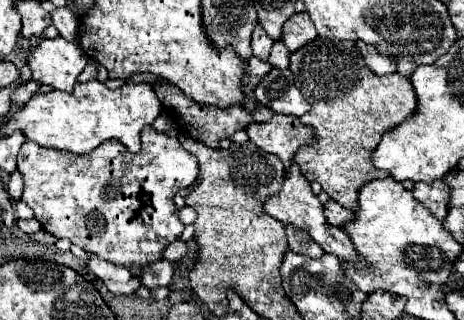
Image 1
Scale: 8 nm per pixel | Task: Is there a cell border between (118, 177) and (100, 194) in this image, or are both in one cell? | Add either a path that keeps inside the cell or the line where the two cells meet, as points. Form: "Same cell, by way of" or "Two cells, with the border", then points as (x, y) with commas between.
Same cell, by way of (114, 190)

